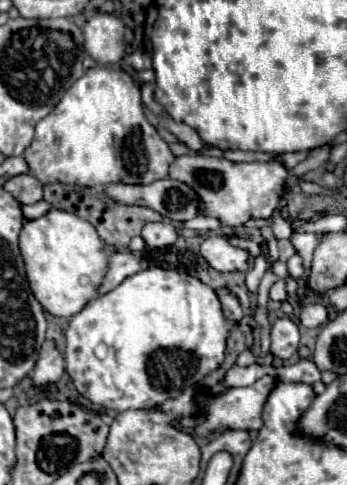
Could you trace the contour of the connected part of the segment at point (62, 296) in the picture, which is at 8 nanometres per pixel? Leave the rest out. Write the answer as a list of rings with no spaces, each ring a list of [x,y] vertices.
[[[51,209],[43,217],[23,223],[19,247],[31,291],[47,313],[73,317],[97,297],[97,289],[107,273],[107,255],[105,243],[89,221],[61,209]]]

